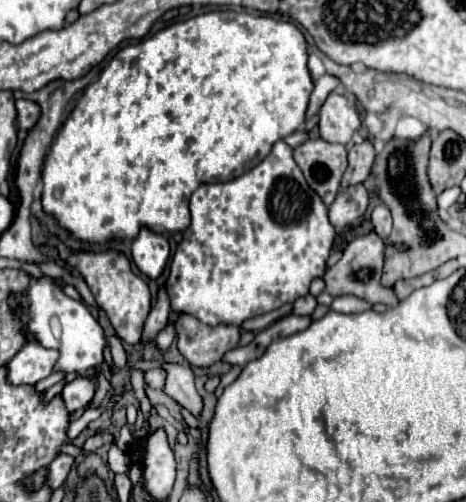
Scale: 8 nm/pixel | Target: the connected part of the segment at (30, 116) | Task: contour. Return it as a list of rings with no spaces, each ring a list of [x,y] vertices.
[[[19,99],[17,101],[17,123],[21,129],[33,129],[41,117],[39,103],[31,99]]]

